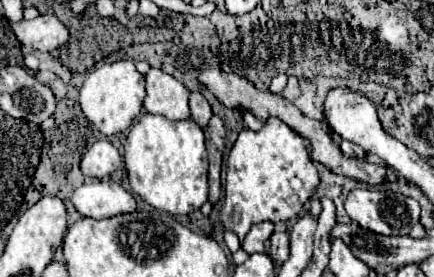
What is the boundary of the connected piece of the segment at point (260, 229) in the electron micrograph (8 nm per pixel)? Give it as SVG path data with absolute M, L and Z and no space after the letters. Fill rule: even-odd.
M272 222L254 224L254 226L250 228L250 232L246 234L244 242L242 242L242 250L246 250L248 254L264 252L264 244L266 244L266 240L270 238L272 230L274 230L274 224L272 224Z

